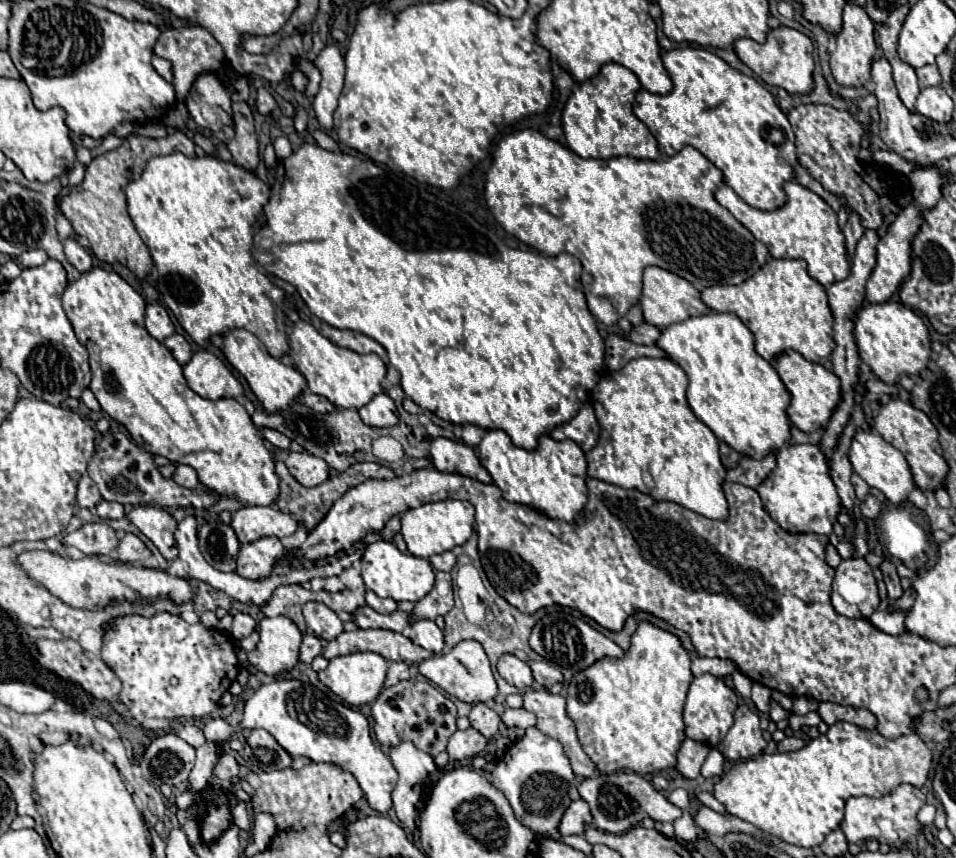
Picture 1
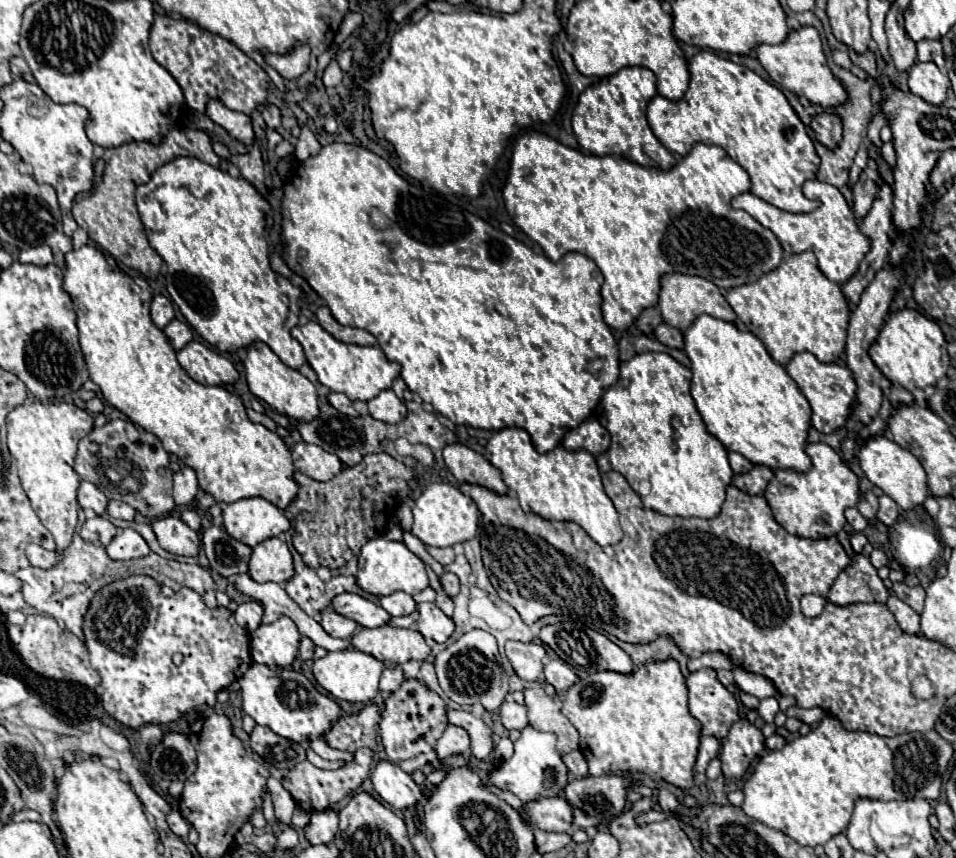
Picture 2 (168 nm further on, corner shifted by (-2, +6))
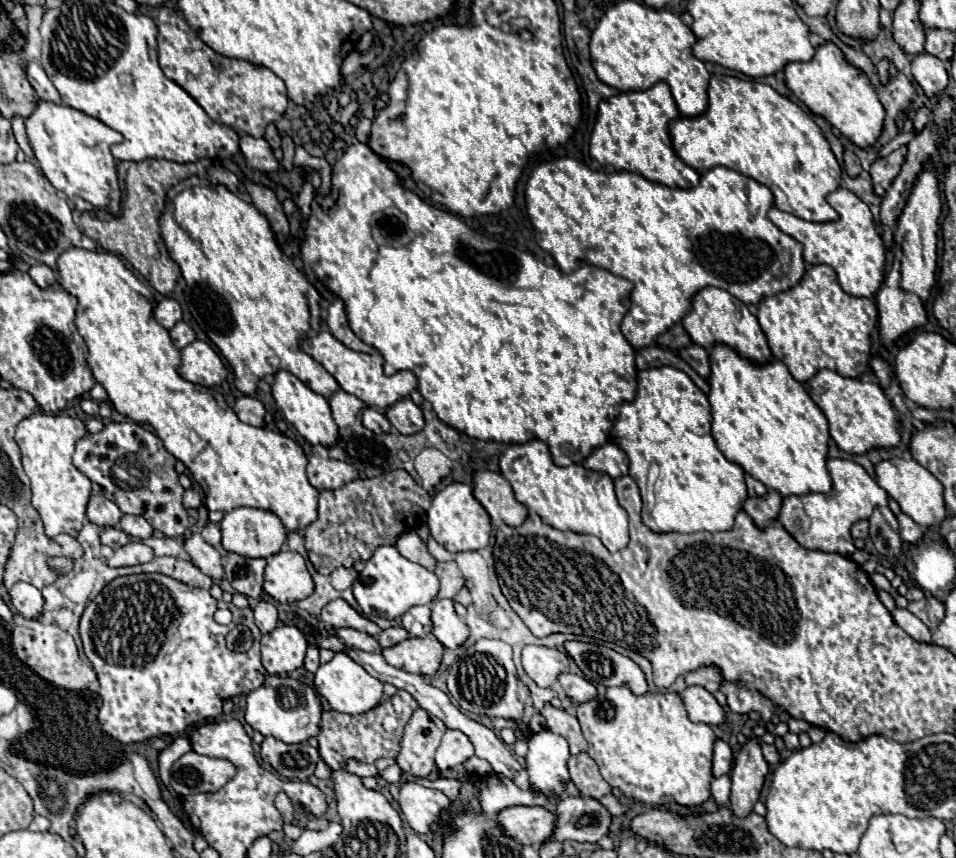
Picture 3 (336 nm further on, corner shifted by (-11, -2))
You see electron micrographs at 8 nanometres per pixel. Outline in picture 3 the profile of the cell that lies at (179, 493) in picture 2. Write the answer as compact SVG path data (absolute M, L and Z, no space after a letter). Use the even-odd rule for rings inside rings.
M188 488L188 490L184 492L182 504L184 504L186 510L190 510L190 508L200 508L200 506L202 506L202 496L200 496L200 492L194 490L194 488Z

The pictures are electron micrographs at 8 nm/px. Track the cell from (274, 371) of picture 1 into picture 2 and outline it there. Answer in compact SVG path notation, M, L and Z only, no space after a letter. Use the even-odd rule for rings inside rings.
M263 342L251 344L247 348L247 360L245 360L245 370L247 370L247 384L251 392L267 402L271 408L277 412L293 418L293 420L313 420L319 416L319 396L315 384L311 384L301 372L285 366L279 356L271 352L271 348Z

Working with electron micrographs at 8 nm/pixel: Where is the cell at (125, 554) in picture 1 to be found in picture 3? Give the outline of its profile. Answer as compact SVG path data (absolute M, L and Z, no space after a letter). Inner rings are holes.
M130 542L122 548L118 548L114 552L114 556L108 560L110 566L134 566L134 564L144 564L144 562L152 562L154 560L154 552L150 546L146 546L144 542Z

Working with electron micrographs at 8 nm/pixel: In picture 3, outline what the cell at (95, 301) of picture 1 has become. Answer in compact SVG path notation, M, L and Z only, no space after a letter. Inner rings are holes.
M68 248L58 260L60 284L78 298L76 328L88 346L88 366L98 384L104 386L112 406L138 424L150 424L166 450L176 456L194 476L204 492L208 510L230 512L238 506L252 506L274 512L288 532L306 528L316 520L318 490L306 478L308 458L302 448L280 432L268 428L254 428L236 416L232 406L220 394L220 400L206 386L184 380L178 374L182 364L180 352L170 340L166 328L154 318L152 292L126 268L126 264L112 252L90 252L82 248Z

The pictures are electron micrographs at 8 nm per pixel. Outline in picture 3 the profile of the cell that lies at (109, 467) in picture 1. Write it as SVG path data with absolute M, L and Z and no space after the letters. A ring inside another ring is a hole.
M108 422L102 432L88 434L76 442L76 468L90 478L92 492L112 500L124 514L146 518L164 536L182 536L188 528L188 512L182 506L184 488L174 470L176 458L162 446L162 440L144 426L128 422Z

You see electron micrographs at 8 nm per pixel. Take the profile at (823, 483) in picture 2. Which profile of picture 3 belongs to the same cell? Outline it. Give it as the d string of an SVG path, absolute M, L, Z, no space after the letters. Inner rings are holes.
M830 458L826 466L832 476L832 490L828 494L786 496L782 502L778 520L794 536L794 540L808 550L822 550L822 552L836 552L842 556L852 556L856 550L850 536L852 524L856 520L870 518L876 506L886 506L888 494L866 474L866 470L860 464L852 460Z

